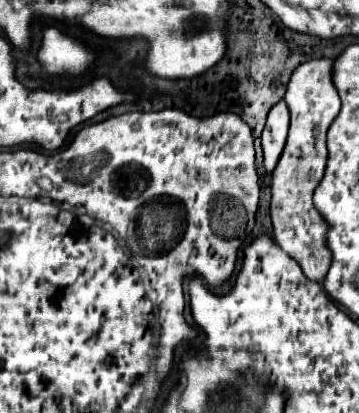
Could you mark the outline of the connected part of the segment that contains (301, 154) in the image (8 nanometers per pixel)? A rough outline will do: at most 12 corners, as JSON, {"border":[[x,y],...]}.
{"border":[[333,59],[287,85],[291,127],[271,173],[275,243],[313,281],[331,265],[313,209],[339,113]]}

